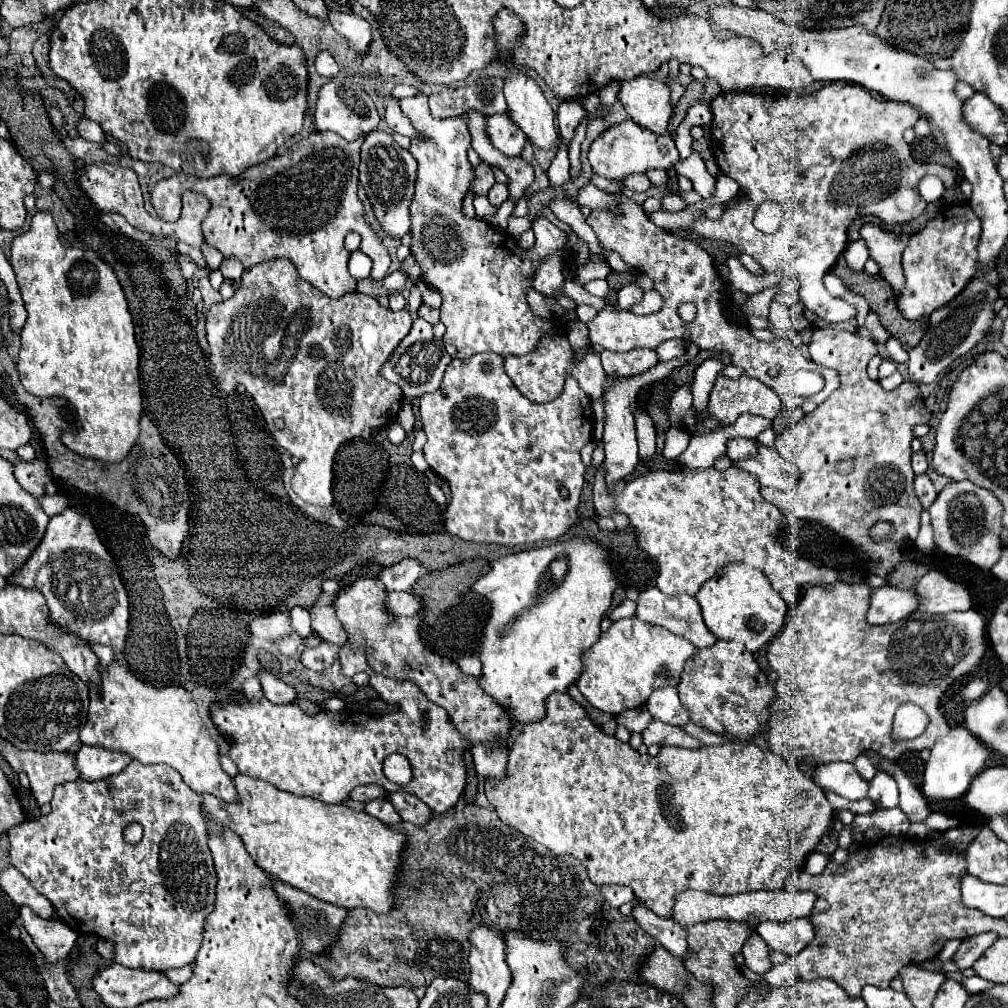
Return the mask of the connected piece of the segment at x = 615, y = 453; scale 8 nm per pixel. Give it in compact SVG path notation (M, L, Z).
M611 375L605 377L605 393L603 393L603 403L605 403L605 431L603 431L603 445L605 445L605 471L607 471L607 483L615 485L629 473L633 473L635 465L639 463L637 455L637 437L635 437L635 417L631 411L631 405L643 385L641 375L637 377L617 377L613 379Z

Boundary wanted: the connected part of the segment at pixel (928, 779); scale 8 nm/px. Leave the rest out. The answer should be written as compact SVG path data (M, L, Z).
M955 725L951 731L937 739L937 743L931 749L931 757L925 765L925 779L923 779L923 793L929 799L955 799L965 795L969 789L969 783L985 769L985 761L989 757L989 749L965 727Z

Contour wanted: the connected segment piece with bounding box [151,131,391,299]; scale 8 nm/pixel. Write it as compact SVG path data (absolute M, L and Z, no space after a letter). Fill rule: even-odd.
M317 131L291 145L285 155L273 157L273 167L271 163L261 163L241 177L217 175L201 179L195 175L173 175L161 179L151 191L151 203L163 221L177 221L185 189L207 195L211 211L203 221L203 235L209 245L215 245L225 257L237 257L247 269L269 259L287 257L305 281L327 297L339 299L355 291L355 279L347 269L351 253L345 249L345 237L349 231L361 235L359 249L373 261L373 279L381 281L391 265L389 253L369 227L363 203L357 197L361 143L363 137L349 143L337 133Z

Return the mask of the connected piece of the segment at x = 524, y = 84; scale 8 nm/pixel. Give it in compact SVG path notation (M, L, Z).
M511 73L505 81L505 99L507 99L507 115L509 119L527 135L527 139L545 149L545 151L553 151L559 145L559 135L555 129L555 113L551 109L551 105L547 103L547 99L543 97L541 87L529 79L523 73Z

